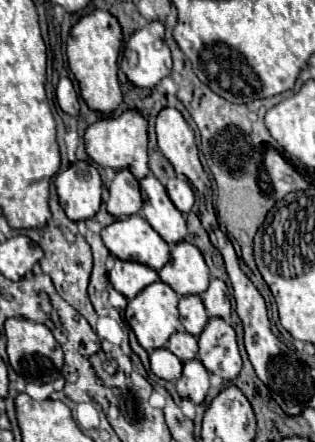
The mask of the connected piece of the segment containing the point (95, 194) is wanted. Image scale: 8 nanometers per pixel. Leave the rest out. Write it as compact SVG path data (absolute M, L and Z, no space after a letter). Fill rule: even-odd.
M75 162L55 178L59 204L73 222L93 218L101 206L103 182L95 166Z

